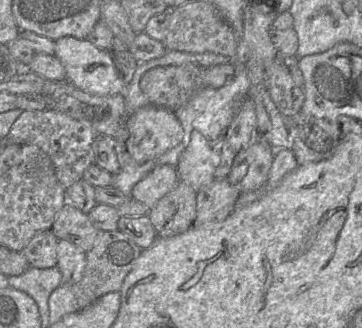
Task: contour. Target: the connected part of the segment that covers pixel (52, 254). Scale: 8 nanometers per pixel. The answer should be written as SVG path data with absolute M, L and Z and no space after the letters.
M51 230L39 232L29 241L21 253L32 268L55 268L58 262L58 241Z

